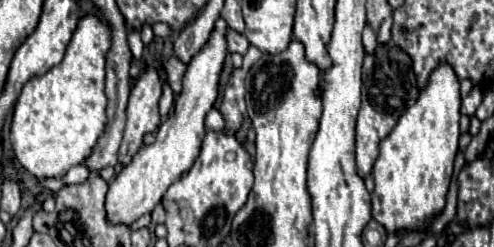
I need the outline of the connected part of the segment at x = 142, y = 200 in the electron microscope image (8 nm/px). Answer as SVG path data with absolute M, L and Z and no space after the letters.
M218 19L214 23L214 31L210 33L208 41L186 65L186 73L182 79L182 93L176 99L174 113L158 127L156 141L152 145L144 145L134 155L132 163L128 163L110 183L110 191L106 195L106 213L112 223L132 225L138 217L152 213L152 209L160 203L166 189L172 183L176 183L184 173L188 173L188 169L196 161L196 155L200 153L206 135L204 119L218 99L220 75L228 55L228 43L226 43L228 29L230 27L228 23L224 23L224 19Z

